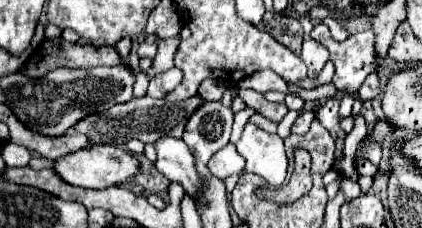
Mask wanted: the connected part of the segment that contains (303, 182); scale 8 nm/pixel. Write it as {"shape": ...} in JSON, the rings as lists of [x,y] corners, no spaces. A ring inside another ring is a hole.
{"shape":[[[297,150],[295,152],[295,166],[291,180],[287,186],[279,190],[263,190],[263,196],[271,196],[275,202],[295,202],[295,198],[303,196],[307,190],[311,190],[311,156],[307,150]]]}

